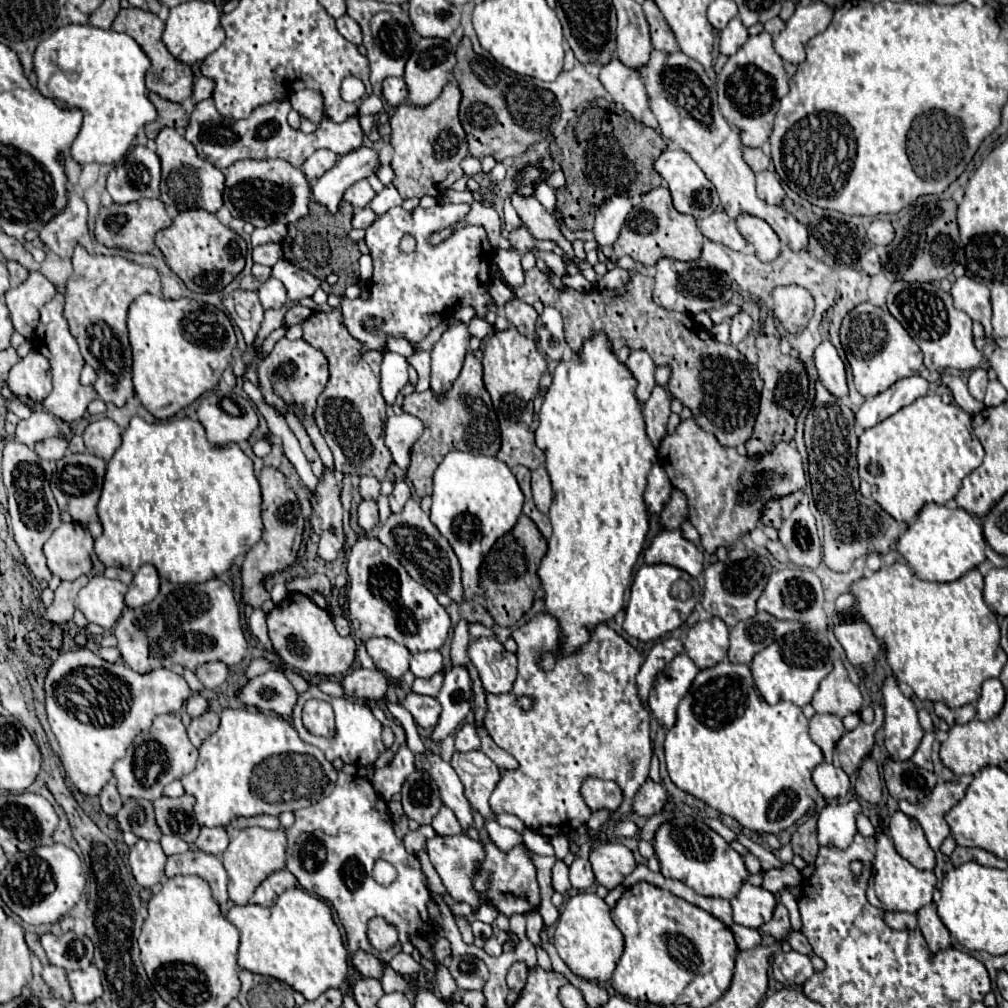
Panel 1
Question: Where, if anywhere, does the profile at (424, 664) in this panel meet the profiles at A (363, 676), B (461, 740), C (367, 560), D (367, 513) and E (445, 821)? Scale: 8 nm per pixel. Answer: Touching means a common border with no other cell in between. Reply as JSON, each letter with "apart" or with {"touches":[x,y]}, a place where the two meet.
{"A":"apart","B":"apart","C":{"touches":[425,650]},"D":"apart","E":"apart"}

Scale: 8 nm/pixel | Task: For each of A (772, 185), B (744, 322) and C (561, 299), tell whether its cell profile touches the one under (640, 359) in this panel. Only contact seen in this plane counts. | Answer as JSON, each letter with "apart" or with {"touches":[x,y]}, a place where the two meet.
{"A":"apart","B":"apart","C":{"touches":[646,353]}}

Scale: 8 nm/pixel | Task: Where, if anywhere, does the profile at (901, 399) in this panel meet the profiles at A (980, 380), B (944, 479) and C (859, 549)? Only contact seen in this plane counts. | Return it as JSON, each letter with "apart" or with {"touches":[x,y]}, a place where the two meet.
{"A":"apart","B":{"touches":[895,413]},"C":{"touches":[855,420]}}

